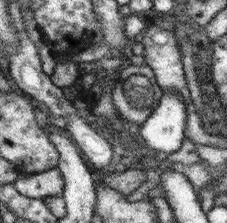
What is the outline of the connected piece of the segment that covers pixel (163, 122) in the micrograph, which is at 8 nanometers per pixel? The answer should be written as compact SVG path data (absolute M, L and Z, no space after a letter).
M178 92L164 93L159 104L141 124L139 133L158 153L174 153L183 144L187 126L187 109Z

